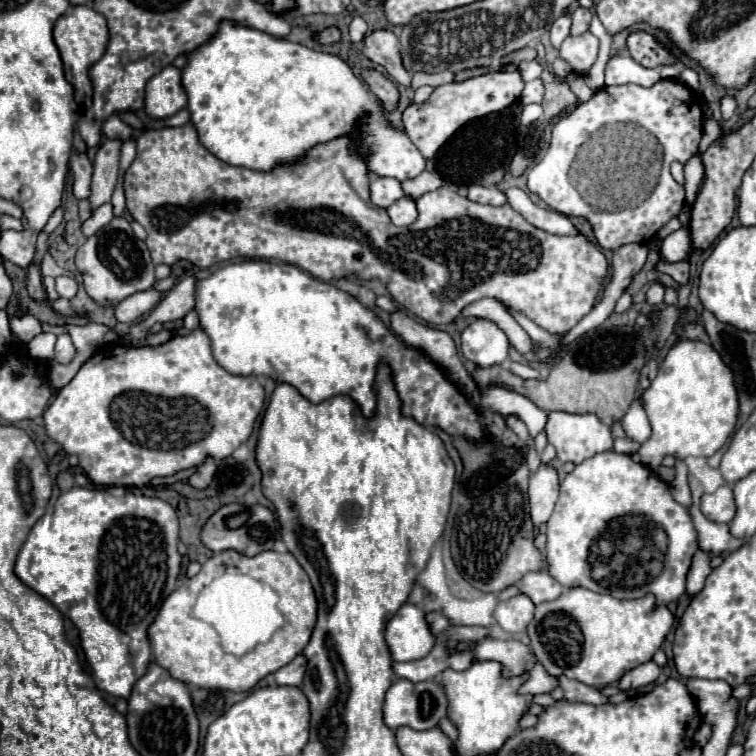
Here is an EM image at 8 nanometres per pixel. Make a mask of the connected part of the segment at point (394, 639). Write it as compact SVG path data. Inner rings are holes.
M404 603L386 625L386 643L394 661L426 657L436 645L436 637L430 633L430 623L426 621L426 611L418 605Z

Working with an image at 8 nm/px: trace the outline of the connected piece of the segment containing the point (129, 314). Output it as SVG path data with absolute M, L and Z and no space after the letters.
M154 287L138 291L138 293L126 297L124 301L120 301L116 305L116 309L114 309L116 319L122 321L122 323L134 323L144 313L150 313L160 299L162 299L162 293L158 289L154 289Z

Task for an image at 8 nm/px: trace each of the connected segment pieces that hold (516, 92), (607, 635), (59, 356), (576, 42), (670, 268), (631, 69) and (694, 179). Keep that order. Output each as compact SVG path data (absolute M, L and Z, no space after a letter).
M492 71L480 77L466 79L462 83L446 83L434 89L430 99L422 105L408 105L404 111L404 129L412 143L418 147L418 151L430 159L436 155L436 151L444 145L444 141L458 131L464 123L486 117L490 113L498 113L506 107L510 107L514 101L518 101L520 93L524 89L522 71Z
M574 587L564 591L558 599L550 603L536 605L536 613L532 623L528 625L530 645L536 657L542 661L550 675L566 675L576 679L584 685L592 687L606 687L616 683L626 671L634 669L652 659L652 655L660 649L664 637L674 625L674 615L668 611L666 605L658 605L654 597L640 597L640 599L614 599L610 595L600 595L582 587Z
M60 333L58 341L56 341L56 349L54 349L54 361L62 363L62 365L68 365L74 357L76 357L76 347L74 347L70 335Z
M590 31L582 33L578 37L570 35L564 39L558 55L564 57L572 65L572 69L582 75L584 71L588 71L592 67L592 63L598 57L598 39Z
M660 257L656 263L656 271L670 275L678 285L688 285L688 261L668 263L664 257Z
M626 53L612 55L608 65L606 65L606 85L636 83L642 87L650 87L660 79L662 77L660 77L658 69L644 69Z
M694 153L694 157L690 157L690 161L684 165L684 175L686 175L686 183L684 183L686 203L692 205L696 199L696 191L702 183L702 177L704 177L704 165L702 165L700 153Z

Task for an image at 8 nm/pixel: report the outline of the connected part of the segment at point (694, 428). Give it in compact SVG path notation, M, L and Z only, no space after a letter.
M676 341L670 347L666 359L662 361L660 371L658 371L658 377L650 383L650 387L644 393L644 407L646 407L646 413L648 413L648 421L652 425L652 437L638 449L638 455L642 459L642 465L646 465L648 469L654 471L662 463L662 457L664 455L676 455L680 459L684 459L688 455L694 455L694 457L710 457L710 455L714 455L728 441L730 433L736 427L736 421L738 421L738 391L734 389L734 377L730 377L730 369L726 369L726 363L722 361L722 357L718 357L718 353L714 353L714 347L710 343L706 343L706 341Z

